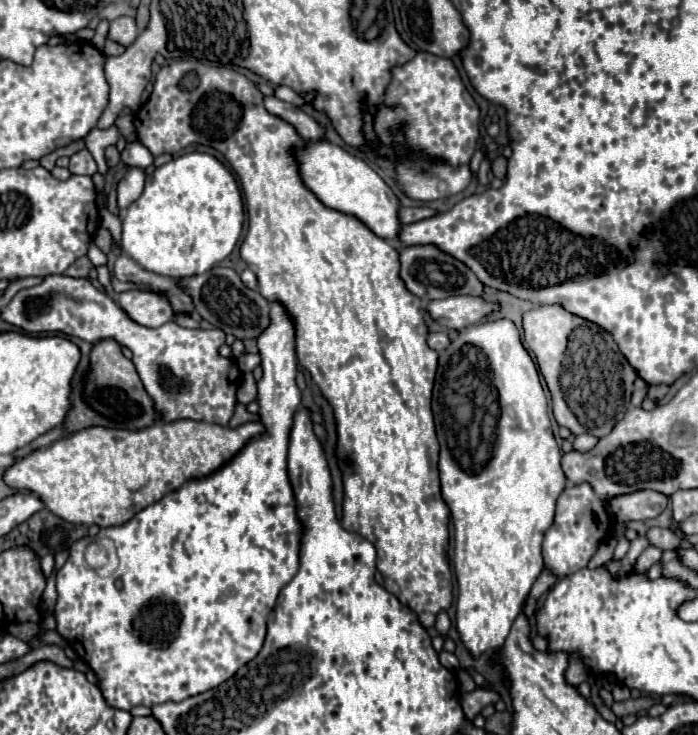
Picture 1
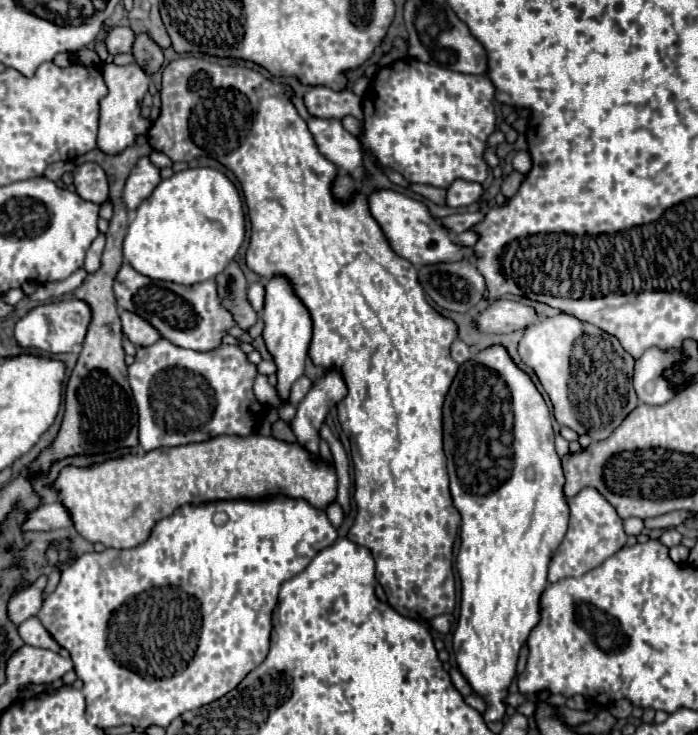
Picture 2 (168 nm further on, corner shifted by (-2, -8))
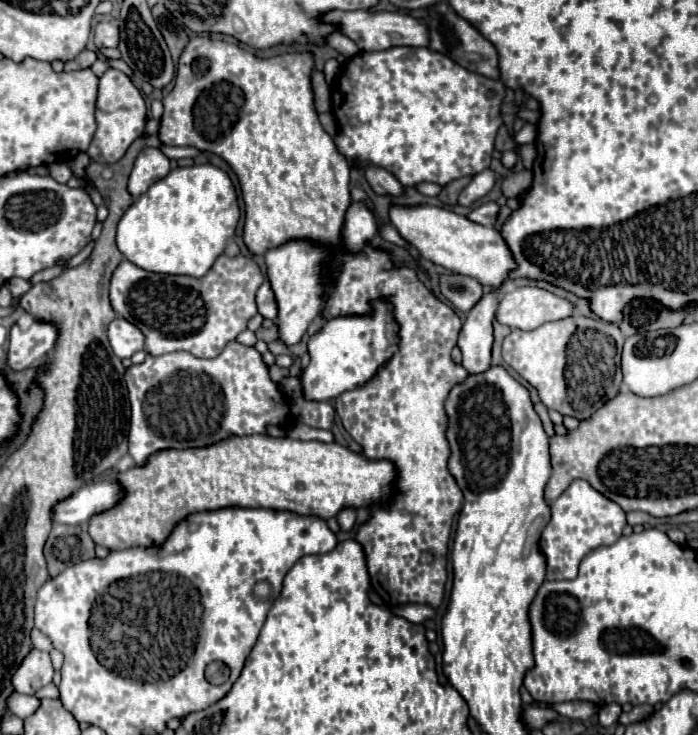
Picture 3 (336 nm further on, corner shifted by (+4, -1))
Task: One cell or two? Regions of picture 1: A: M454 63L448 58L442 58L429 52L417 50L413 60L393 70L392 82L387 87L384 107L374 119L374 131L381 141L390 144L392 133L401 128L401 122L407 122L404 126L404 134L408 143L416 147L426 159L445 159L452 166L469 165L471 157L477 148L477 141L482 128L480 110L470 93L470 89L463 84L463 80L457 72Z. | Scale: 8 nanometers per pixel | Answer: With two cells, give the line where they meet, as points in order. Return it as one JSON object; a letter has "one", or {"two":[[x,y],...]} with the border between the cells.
{"A":"one"}

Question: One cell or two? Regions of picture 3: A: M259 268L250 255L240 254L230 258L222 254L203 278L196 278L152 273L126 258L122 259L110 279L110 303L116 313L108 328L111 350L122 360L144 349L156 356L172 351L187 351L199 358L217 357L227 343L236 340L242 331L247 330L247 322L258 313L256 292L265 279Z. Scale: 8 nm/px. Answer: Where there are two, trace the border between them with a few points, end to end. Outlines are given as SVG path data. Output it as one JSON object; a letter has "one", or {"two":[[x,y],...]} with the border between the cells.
{"A":{"two":[[116,316],[126,318],[141,332],[144,336],[145,348]]}}

